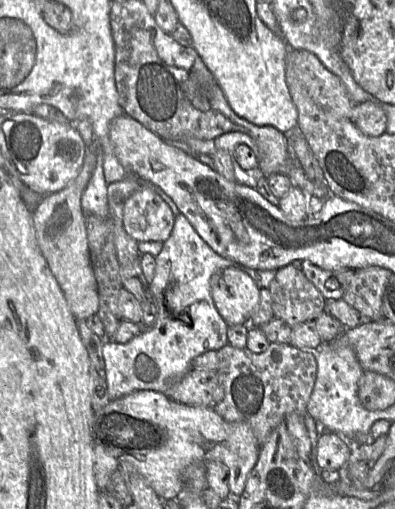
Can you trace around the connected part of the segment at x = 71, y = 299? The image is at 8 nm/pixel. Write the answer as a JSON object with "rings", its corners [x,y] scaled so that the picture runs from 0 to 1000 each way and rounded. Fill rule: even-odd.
{"rings":[[[220,289],[195,348],[147,377],[109,385],[84,415],[91,470],[122,523],[157,570],[175,609],[192,629],[215,631],[251,609],[246,552],[228,511],[208,379],[243,324],[241,289]]]}

